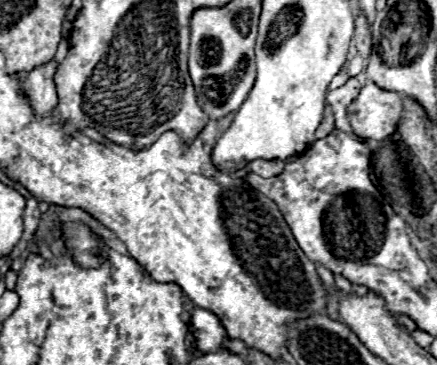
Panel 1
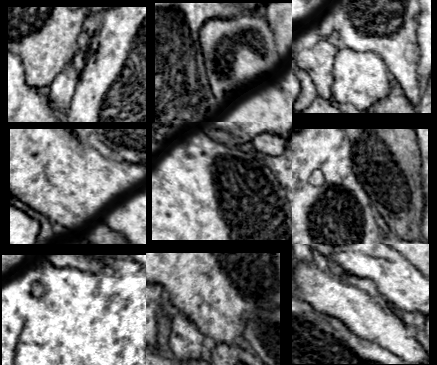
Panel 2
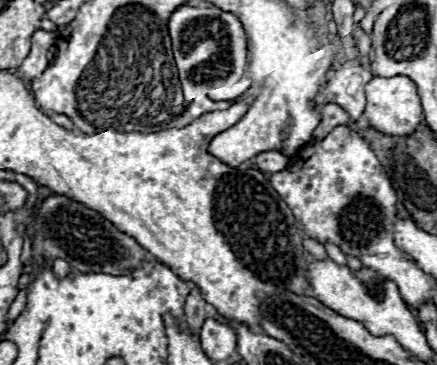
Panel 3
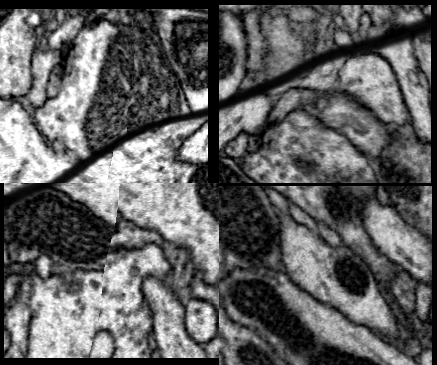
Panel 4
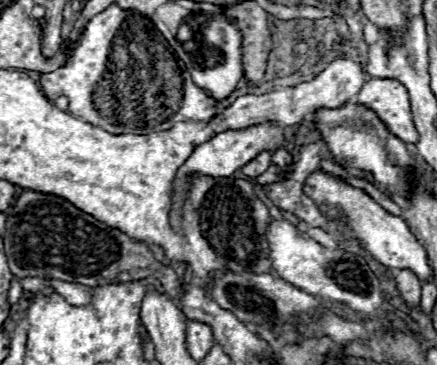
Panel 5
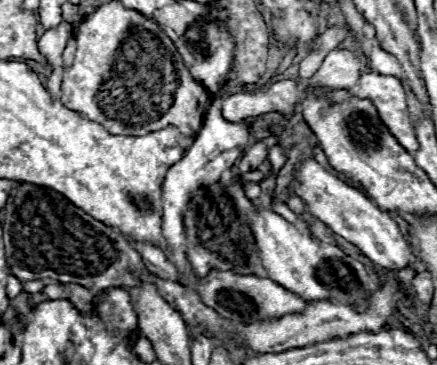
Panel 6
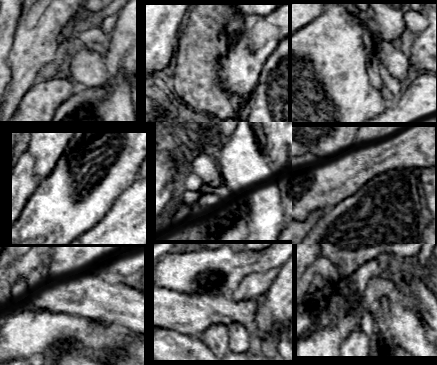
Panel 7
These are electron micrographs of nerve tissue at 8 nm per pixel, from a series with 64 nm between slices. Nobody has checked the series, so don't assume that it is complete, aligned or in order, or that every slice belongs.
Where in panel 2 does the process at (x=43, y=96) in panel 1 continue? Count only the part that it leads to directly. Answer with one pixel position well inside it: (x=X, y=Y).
(x=61, y=91)

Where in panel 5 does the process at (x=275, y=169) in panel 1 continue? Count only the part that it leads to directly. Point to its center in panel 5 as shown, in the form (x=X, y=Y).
(x=257, y=167)

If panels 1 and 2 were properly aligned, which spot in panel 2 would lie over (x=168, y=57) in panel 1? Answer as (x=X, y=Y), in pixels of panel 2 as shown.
(x=185, y=72)

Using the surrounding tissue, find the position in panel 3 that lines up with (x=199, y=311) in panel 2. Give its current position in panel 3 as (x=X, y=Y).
(x=232, y=305)

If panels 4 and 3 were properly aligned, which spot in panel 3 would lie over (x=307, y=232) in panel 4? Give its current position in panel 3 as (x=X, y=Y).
(x=320, y=249)

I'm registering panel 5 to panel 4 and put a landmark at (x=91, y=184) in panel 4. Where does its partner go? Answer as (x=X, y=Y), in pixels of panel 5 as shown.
(x=97, y=188)

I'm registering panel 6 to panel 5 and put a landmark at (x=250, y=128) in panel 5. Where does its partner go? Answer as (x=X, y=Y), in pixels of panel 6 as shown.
(x=248, y=121)

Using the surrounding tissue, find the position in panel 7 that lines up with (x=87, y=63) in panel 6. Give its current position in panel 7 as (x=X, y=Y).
(x=353, y=78)

